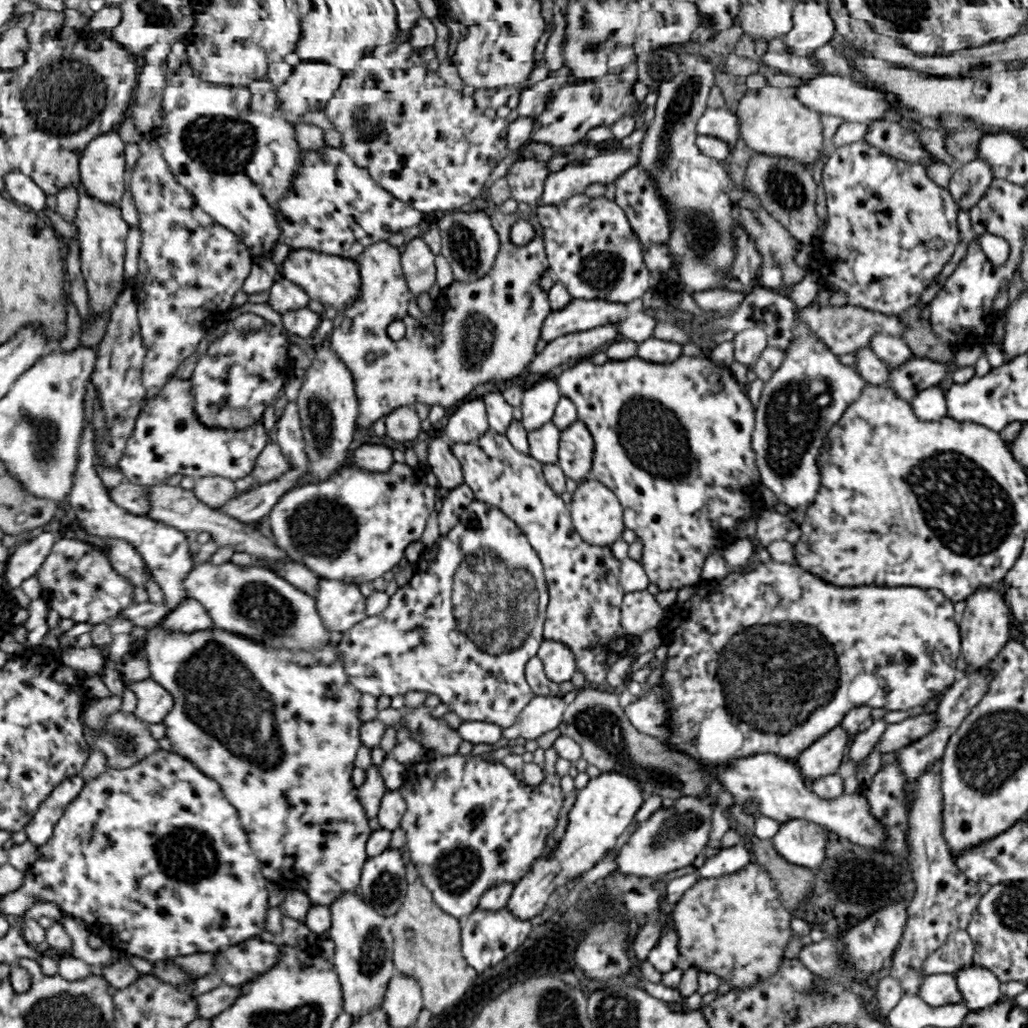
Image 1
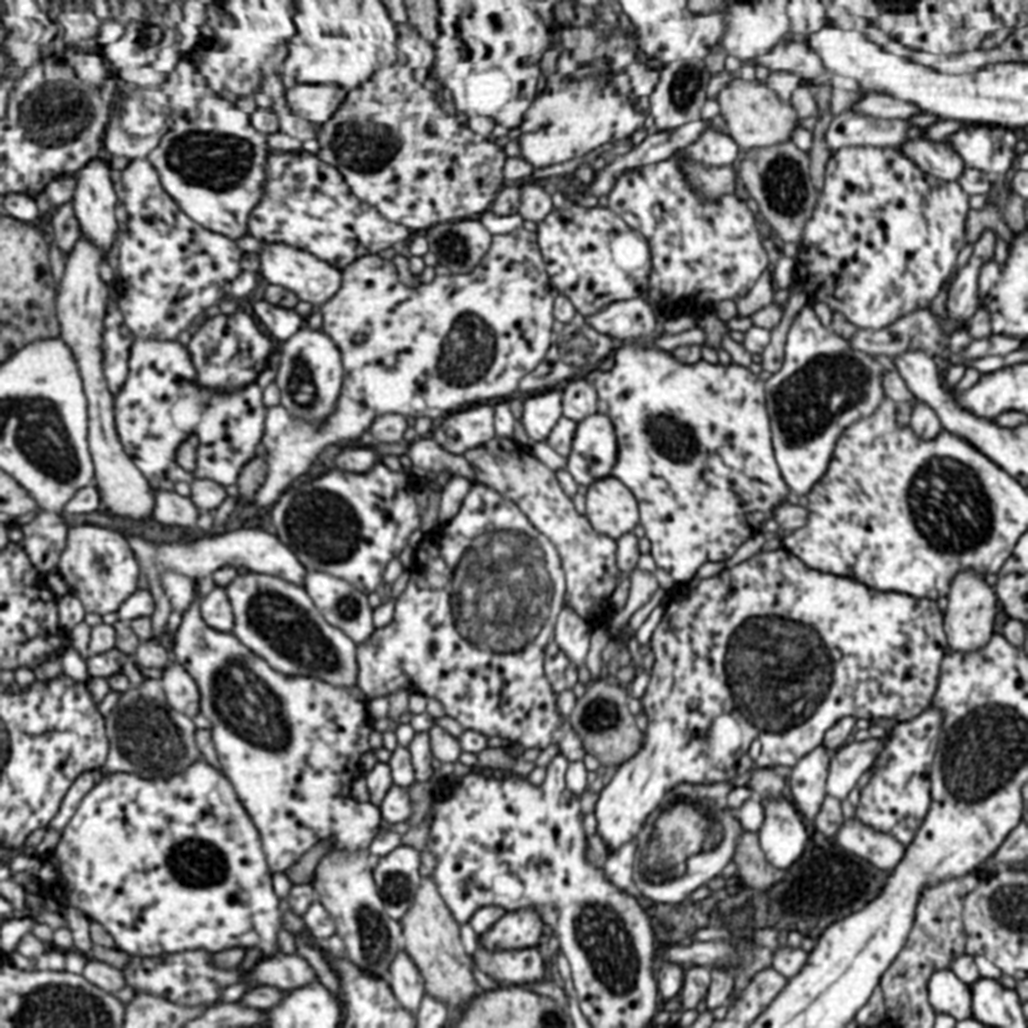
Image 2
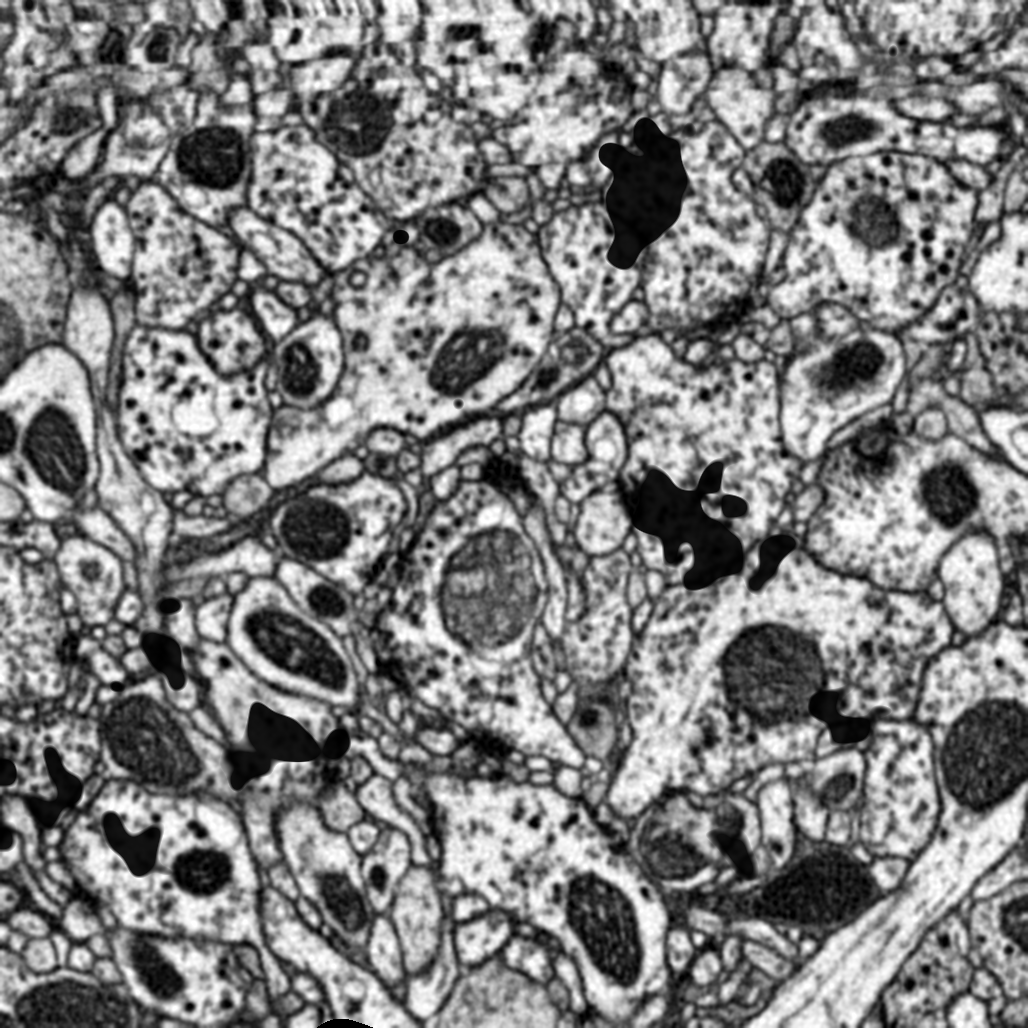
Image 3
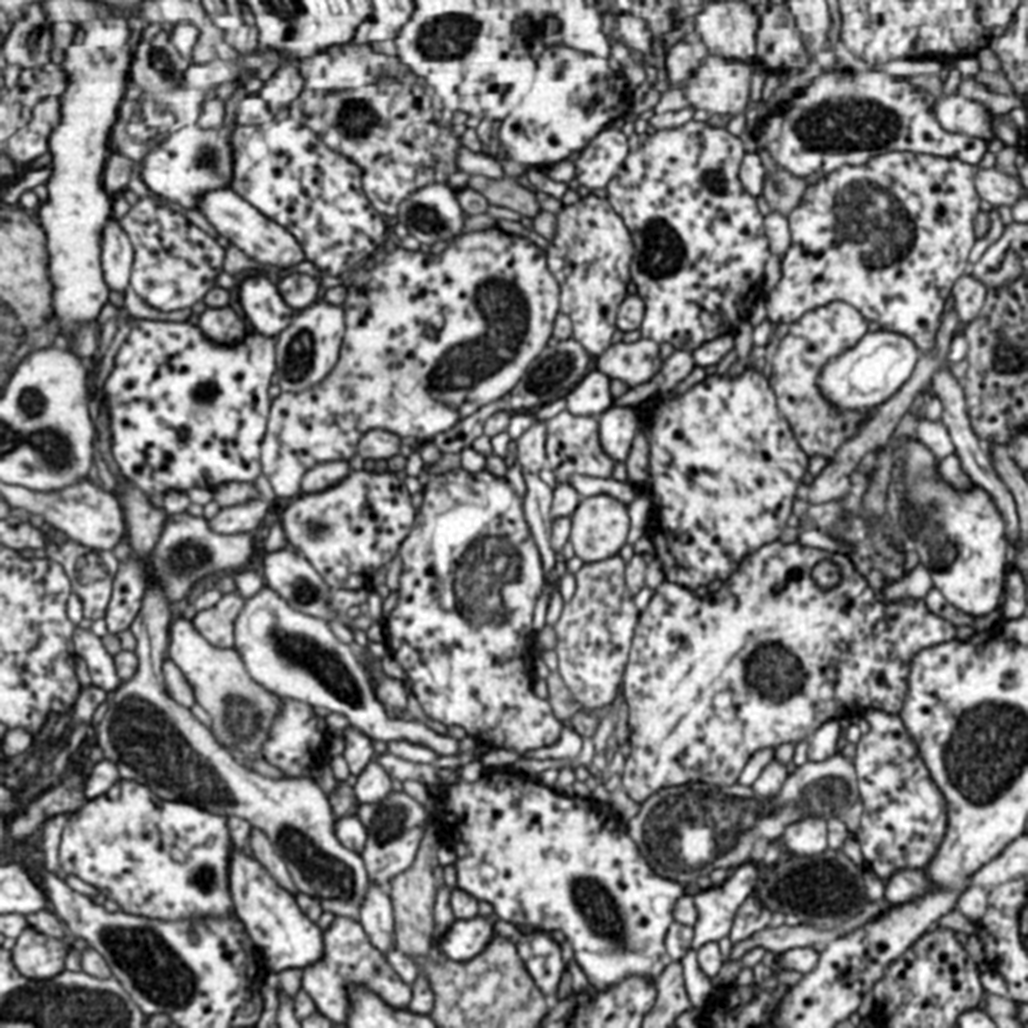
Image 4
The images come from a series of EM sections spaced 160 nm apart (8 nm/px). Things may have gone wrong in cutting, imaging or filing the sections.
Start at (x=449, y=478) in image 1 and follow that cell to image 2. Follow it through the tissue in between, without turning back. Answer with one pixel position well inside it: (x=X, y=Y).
(x=428, y=454)

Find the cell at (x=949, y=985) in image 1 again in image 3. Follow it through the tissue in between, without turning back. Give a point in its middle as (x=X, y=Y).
(x=967, y=1017)

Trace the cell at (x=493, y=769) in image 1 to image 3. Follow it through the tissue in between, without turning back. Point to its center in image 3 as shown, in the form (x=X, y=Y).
(x=525, y=848)

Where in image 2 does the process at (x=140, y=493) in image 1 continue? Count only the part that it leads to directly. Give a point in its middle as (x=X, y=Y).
(x=174, y=509)

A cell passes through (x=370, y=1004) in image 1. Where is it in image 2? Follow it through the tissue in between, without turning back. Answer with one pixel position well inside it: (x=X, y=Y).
(x=346, y=883)

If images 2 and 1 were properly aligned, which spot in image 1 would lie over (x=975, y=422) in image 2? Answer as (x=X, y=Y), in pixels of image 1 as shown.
(x=979, y=421)

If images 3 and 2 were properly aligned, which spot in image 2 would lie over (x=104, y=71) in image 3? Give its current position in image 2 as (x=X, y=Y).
(x=87, y=61)

